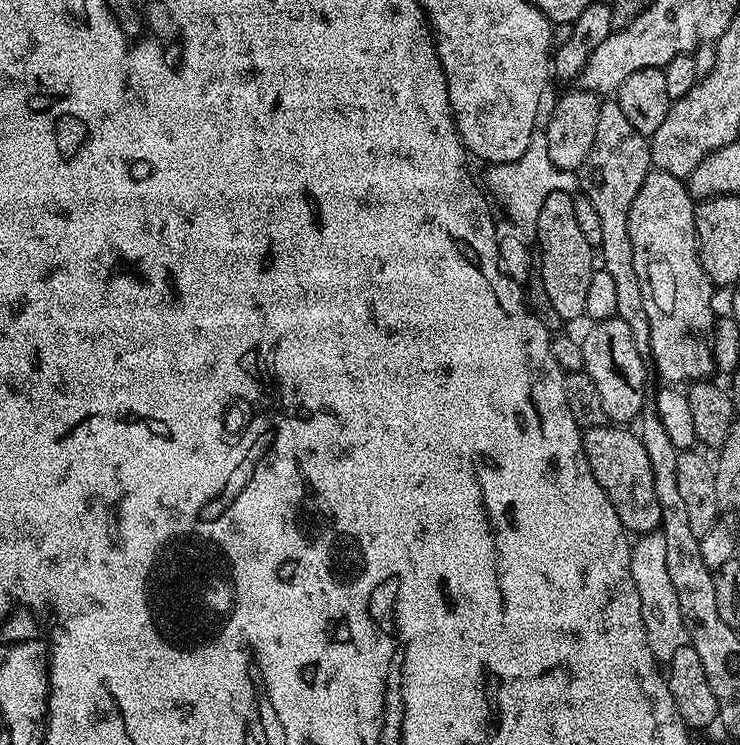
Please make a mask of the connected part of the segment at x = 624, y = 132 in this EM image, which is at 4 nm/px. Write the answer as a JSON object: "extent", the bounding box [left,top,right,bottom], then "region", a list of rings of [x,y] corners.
{"extent":[578,100,653,354],"region":[[[614,100],[603,101],[599,108],[597,131],[594,133],[590,154],[578,169],[578,188],[583,196],[590,198],[594,211],[602,221],[602,242],[598,246],[598,260],[603,271],[614,278],[618,298],[616,316],[634,334],[634,346],[645,354],[650,353],[650,322],[642,306],[642,286],[638,286],[638,274],[634,274],[634,248],[630,246],[630,206],[642,182],[653,167],[652,150],[649,139],[634,130],[620,107]]]}

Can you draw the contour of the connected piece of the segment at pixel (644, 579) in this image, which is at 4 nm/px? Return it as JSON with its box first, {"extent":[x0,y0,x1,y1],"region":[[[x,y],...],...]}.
{"extent":[630,530,688,662],"region":[[[659,530],[643,533],[640,540],[631,545],[630,574],[638,590],[638,602],[642,622],[646,630],[646,642],[657,662],[667,662],[674,658],[674,650],[688,643],[688,632],[682,626],[682,614],[678,610],[678,596],[670,586],[670,576],[666,574],[666,538]]]}

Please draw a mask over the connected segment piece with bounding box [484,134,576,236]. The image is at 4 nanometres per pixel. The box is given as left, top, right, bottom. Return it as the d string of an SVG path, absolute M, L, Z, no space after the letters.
M542 134L532 137L530 146L521 158L510 163L491 165L486 171L488 172L484 184L489 188L489 195L492 194L503 206L505 217L528 236L535 233L538 212L546 200L546 195L573 191L576 186L575 177L571 173L562 171L550 161L549 146Z

